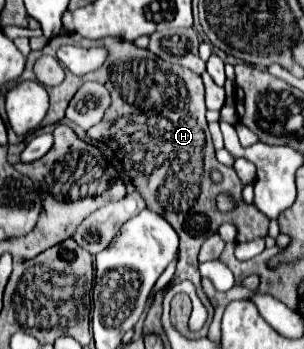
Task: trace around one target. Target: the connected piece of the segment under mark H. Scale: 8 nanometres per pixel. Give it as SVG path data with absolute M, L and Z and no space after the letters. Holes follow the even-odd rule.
M65 34L57 38L57 46L45 46L41 52L35 52L35 58L27 60L25 80L33 80L33 64L39 56L51 54L55 56L61 44L73 46L101 46L107 50L107 60L95 72L85 76L73 76L65 70L65 80L61 84L77 84L85 80L101 82L111 94L111 108L105 112L103 122L93 126L87 134L93 140L107 144L117 158L121 158L125 172L129 174L135 190L145 198L147 208L155 214L163 216L179 234L179 260L177 270L171 284L181 280L191 280L197 288L201 300L207 300L201 290L199 262L197 254L201 244L217 232L223 222L235 222L239 234L253 240L267 234L267 218L257 212L257 208L247 206L239 200L241 182L237 180L233 170L227 170L217 162L211 134L207 130L205 120L205 88L199 74L193 74L179 64L169 64L155 56L149 50L137 48L133 42L121 38L103 38L103 40L85 40L79 34ZM217 166L223 172L223 182L213 184L209 178L209 170ZM231 194L235 198L235 208L229 212L219 212L217 196Z

